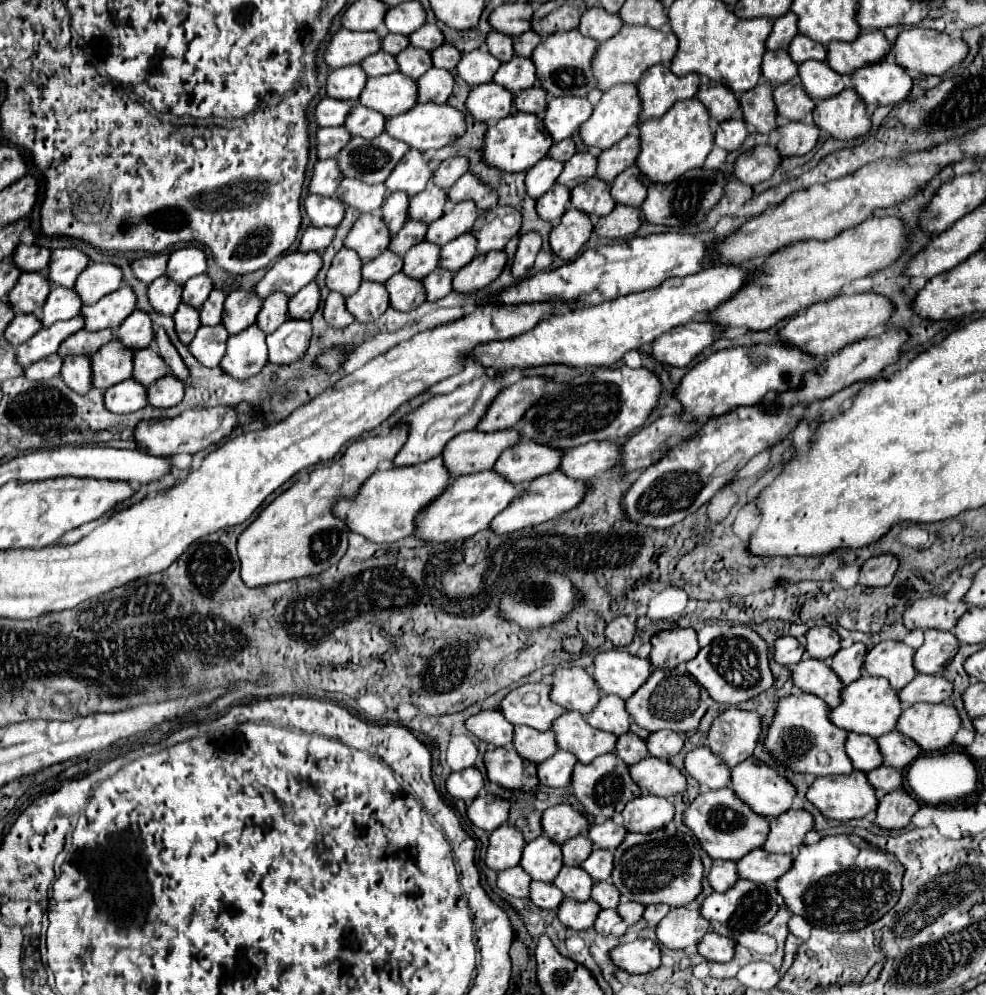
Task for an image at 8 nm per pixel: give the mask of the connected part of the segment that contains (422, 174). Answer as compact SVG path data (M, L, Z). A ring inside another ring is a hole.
M409 149L403 155L403 159L395 165L391 175L385 179L387 193L403 191L409 197L413 197L419 191L423 191L423 187L427 185L427 181L433 175L433 171L427 165L429 165L429 159L425 159L421 151Z

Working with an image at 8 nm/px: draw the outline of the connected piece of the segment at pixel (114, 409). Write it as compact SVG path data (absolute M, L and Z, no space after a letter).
M127 379L115 387L109 387L103 395L103 403L111 413L135 413L147 405L147 389L135 379Z

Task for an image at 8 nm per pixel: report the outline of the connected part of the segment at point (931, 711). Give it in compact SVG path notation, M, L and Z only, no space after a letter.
M915 703L899 715L895 729L913 739L923 751L939 751L953 743L959 727L959 715L951 703Z

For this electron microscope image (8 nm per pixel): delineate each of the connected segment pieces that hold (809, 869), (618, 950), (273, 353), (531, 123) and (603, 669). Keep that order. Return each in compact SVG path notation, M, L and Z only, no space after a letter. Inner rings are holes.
M833 835L823 837L815 845L801 845L799 855L793 859L791 869L777 879L777 891L791 913L801 915L813 927L843 933L863 929L869 923L881 919L887 911L891 911L901 895L901 879L903 879L903 867L895 861L891 853L885 853L869 845L857 835Z
M635 939L625 945L617 945L609 953L615 967L627 973L651 973L661 965L661 949L651 939Z
M287 319L275 333L267 335L269 363L287 365L305 355L311 339L311 323Z
M517 111L513 115L507 115L505 119L499 119L495 125L491 125L485 131L481 159L485 165L495 167L499 171L517 173L517 171L527 171L529 167L539 163L547 155L551 145L553 141L551 135L547 135L547 131L543 129L543 121L537 115Z
M609 649L597 653L593 659L595 685L605 695L617 695L621 699L629 699L651 675L651 663L647 659L639 659L629 655L627 651Z

